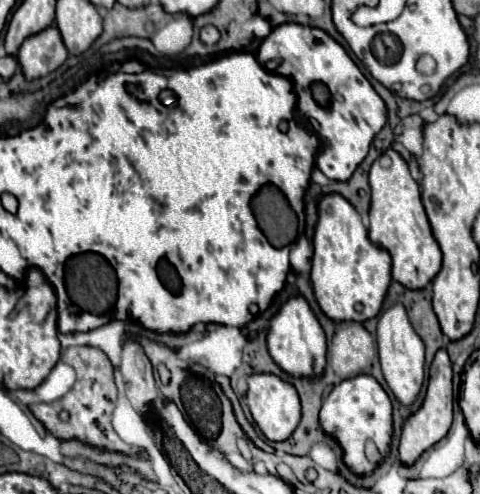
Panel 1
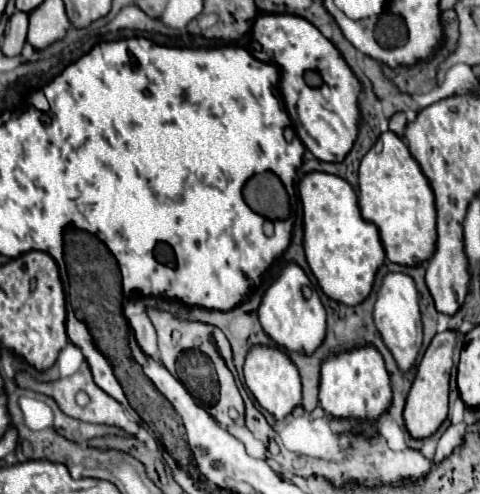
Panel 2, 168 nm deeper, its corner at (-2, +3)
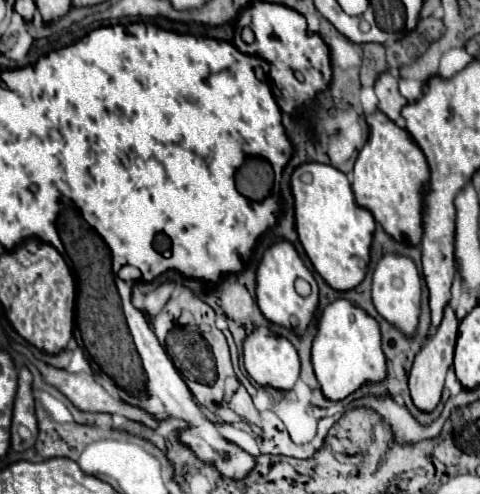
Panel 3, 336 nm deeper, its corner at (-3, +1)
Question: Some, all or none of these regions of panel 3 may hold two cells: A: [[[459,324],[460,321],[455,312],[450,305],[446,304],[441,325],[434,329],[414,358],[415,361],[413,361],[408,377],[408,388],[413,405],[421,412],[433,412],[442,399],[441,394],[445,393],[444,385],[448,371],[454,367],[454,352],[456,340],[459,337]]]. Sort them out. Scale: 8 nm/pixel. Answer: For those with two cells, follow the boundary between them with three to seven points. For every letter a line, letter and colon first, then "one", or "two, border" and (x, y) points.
A: one

